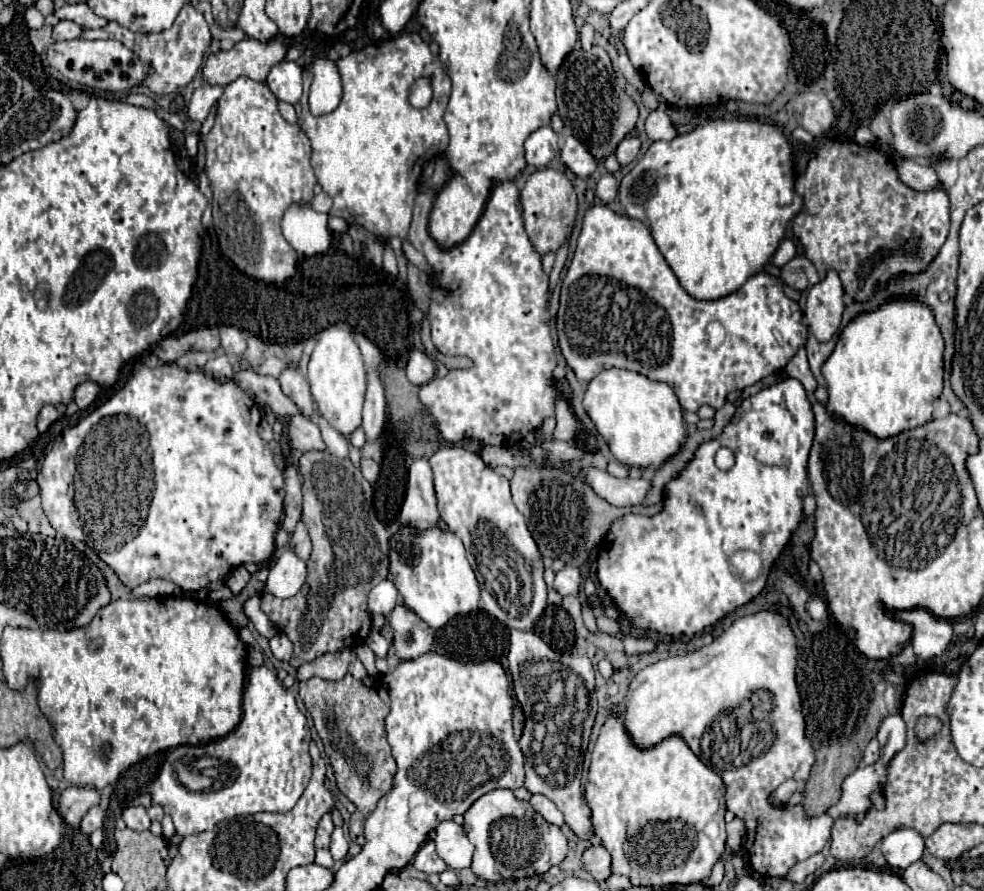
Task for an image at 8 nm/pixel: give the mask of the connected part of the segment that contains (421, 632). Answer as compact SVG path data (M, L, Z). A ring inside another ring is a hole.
M397 605L391 613L391 627L395 631L395 649L399 659L413 659L431 651L435 641L435 631L417 619L411 611L405 611L403 605Z

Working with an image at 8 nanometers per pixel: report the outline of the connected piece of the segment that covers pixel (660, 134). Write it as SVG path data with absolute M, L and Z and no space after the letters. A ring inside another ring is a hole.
M655 109L649 113L645 131L647 131L647 137L651 141L661 141L663 137L675 137L677 135L677 131L673 129L671 119L667 117L665 109Z

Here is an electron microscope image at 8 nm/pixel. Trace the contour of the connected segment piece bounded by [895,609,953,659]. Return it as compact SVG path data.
M927 609L897 611L895 617L915 627L915 655L921 659L935 659L945 653L953 639L951 621L939 619Z

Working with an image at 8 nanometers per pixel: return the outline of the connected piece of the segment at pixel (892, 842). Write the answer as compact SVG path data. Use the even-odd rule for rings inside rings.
M897 829L881 841L881 851L889 867L903 871L923 857L925 839L915 829Z

